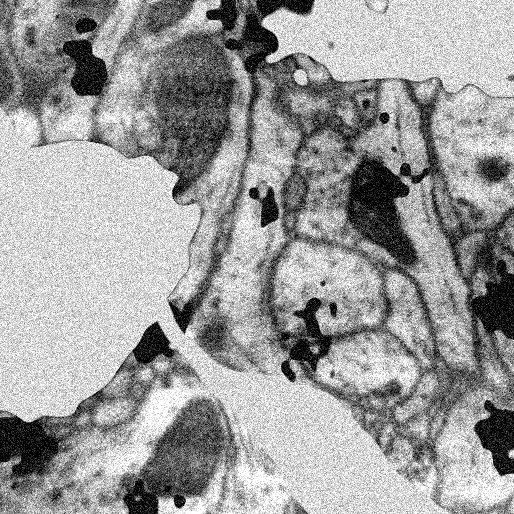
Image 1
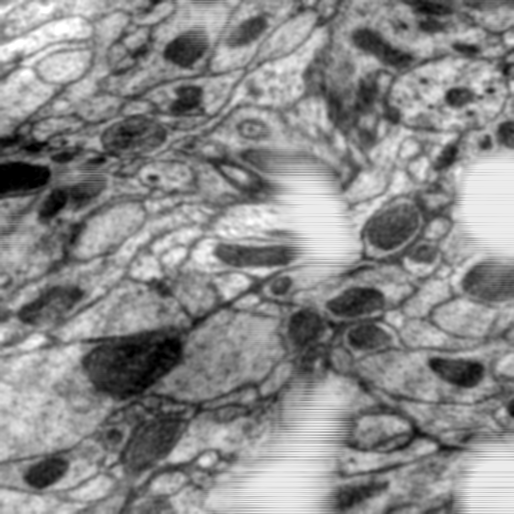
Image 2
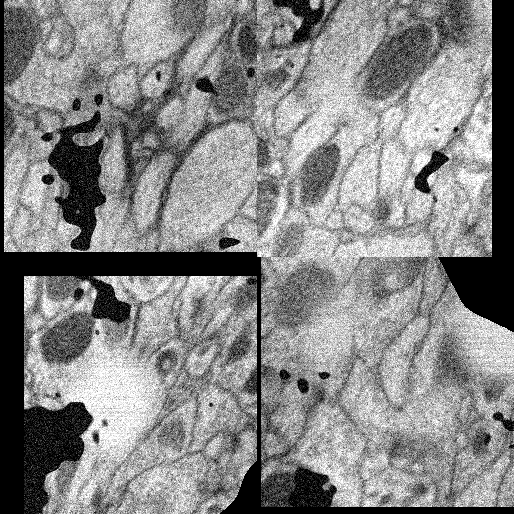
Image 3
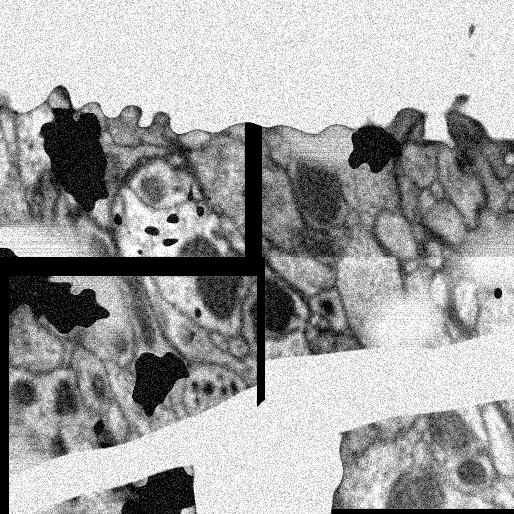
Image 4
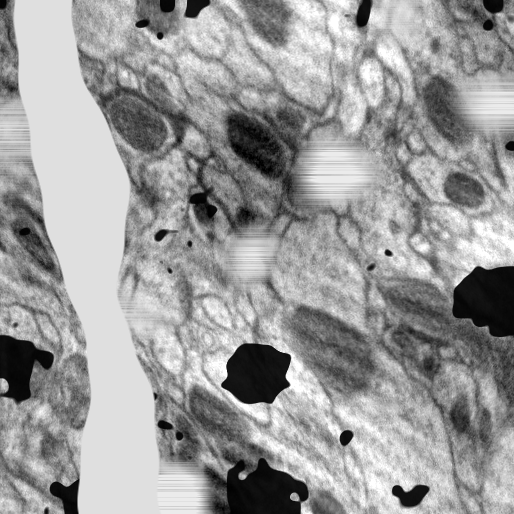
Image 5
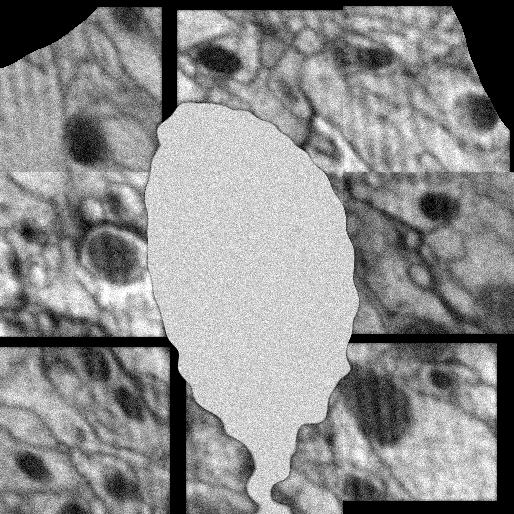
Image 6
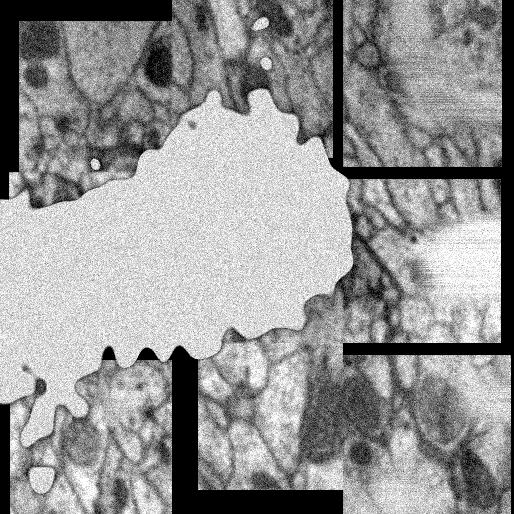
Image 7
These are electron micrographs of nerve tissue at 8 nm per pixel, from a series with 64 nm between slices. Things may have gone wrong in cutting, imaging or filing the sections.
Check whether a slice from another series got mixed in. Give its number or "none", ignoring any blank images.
1

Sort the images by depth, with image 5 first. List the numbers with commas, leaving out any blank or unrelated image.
5, 2, 6, 7, 4, 3

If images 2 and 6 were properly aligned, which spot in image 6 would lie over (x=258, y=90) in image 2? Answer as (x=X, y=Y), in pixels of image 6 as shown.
(x=80, y=432)

